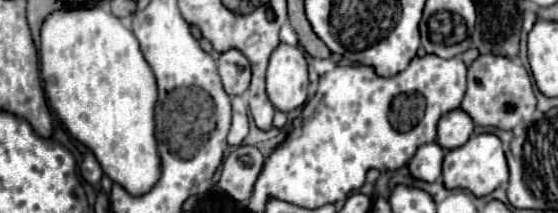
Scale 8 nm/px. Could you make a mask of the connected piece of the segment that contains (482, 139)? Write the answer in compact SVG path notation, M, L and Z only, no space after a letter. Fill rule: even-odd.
M494 133L472 135L468 143L464 143L462 147L450 149L446 153L442 175L444 175L444 185L448 189L468 189L476 197L484 197L492 193L496 187L508 181L508 165L506 165L502 141Z

